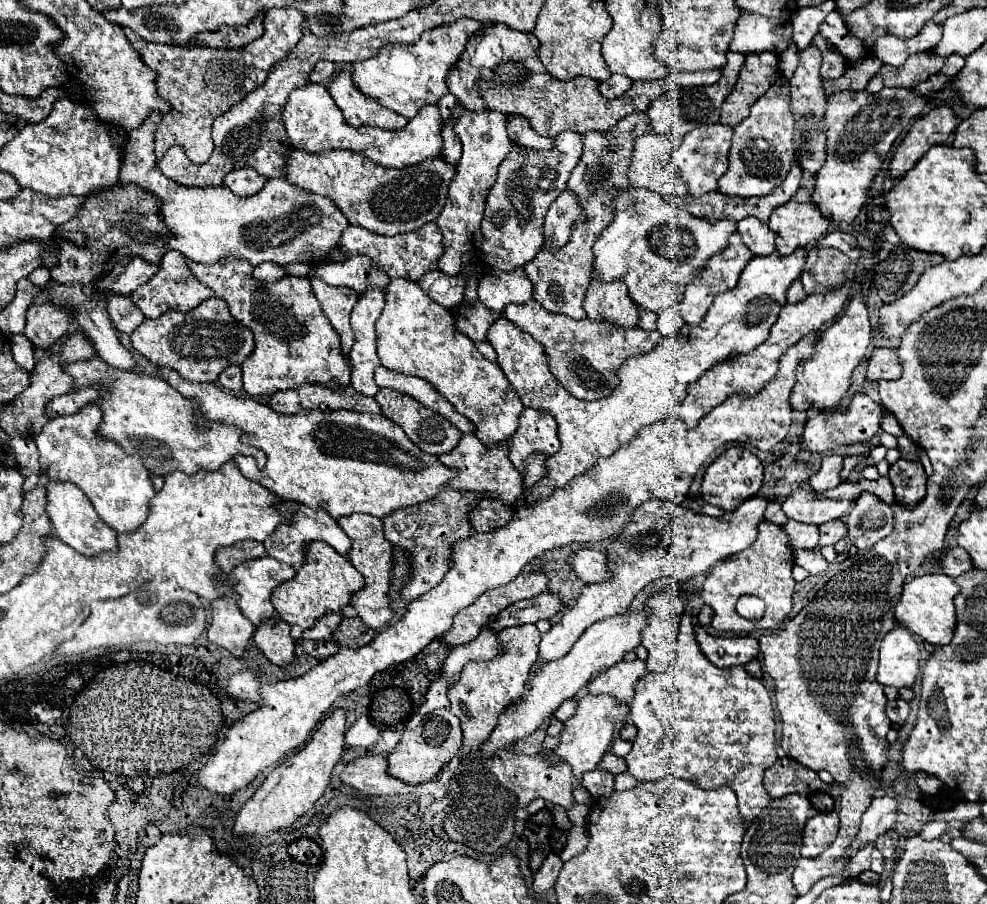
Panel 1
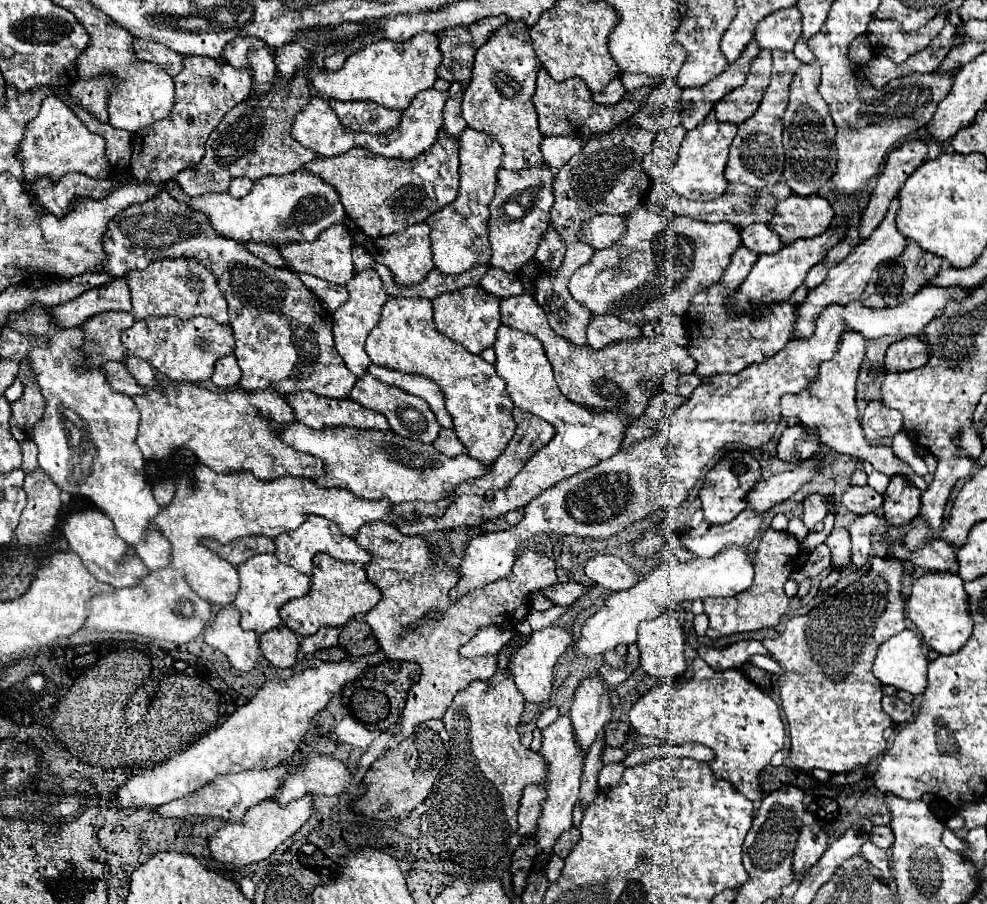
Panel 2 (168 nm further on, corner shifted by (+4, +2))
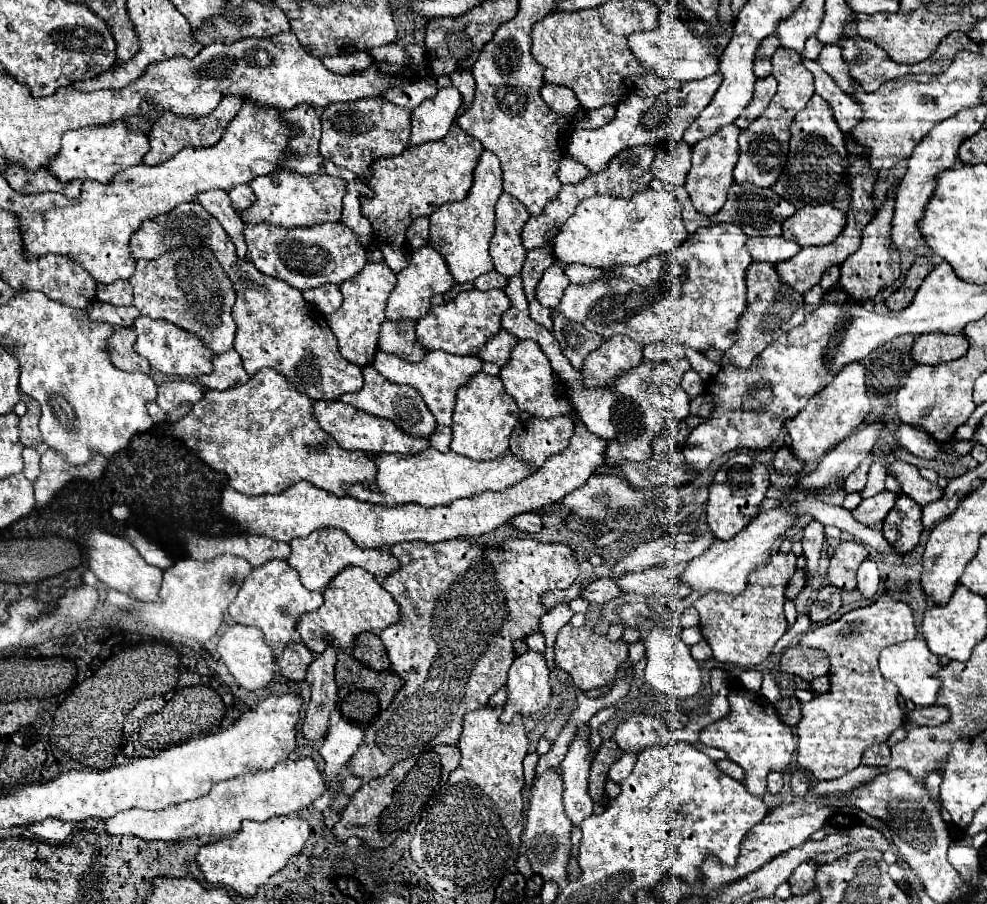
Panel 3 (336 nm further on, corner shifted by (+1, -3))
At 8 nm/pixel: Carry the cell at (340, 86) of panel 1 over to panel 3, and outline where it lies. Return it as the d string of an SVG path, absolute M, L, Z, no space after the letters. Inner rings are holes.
M382 97L360 99L352 103L332 103L324 109L322 117L320 153L340 167L354 171L358 177L368 175L370 163L376 157L400 155L410 137L410 113L402 107L384 101Z

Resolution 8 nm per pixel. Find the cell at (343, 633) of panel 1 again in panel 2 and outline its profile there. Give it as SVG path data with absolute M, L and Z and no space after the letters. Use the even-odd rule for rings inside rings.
M351 620L339 636L339 646L349 656L367 656L379 652L377 638L371 632L371 626L365 620Z

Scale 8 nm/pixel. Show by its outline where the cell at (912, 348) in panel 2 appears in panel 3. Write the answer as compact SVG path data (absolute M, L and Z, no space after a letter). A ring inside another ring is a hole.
M928 333L916 337L910 357L916 365L938 365L952 359L958 359L966 353L968 341L962 333L948 335L948 333Z

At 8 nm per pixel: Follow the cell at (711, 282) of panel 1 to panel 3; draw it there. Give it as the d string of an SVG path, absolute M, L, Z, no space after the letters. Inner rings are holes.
M754 261L746 269L746 309L738 319L738 325L732 333L734 345L726 353L718 353L718 349L706 349L704 357L720 363L720 365L736 365L736 367L748 367L752 365L754 357L760 355L780 333L786 333L788 329L794 329L796 325L804 323L804 301L802 295L794 291L794 295L786 295L786 291L780 291L784 285L780 283L778 273L774 271L774 265Z

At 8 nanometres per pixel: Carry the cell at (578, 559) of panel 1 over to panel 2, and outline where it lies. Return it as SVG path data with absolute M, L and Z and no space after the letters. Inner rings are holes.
M595 556L585 564L585 574L591 578L591 582L619 592L631 588L637 580L639 574L619 556Z

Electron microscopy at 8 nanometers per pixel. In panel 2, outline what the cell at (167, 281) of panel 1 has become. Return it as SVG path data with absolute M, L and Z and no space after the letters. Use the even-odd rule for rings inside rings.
M161 260L151 262L145 270L129 270L125 280L131 288L131 304L135 318L147 316L177 316L177 318L195 318L207 316L219 324L227 324L227 300L217 288L217 280L209 268L197 260Z

